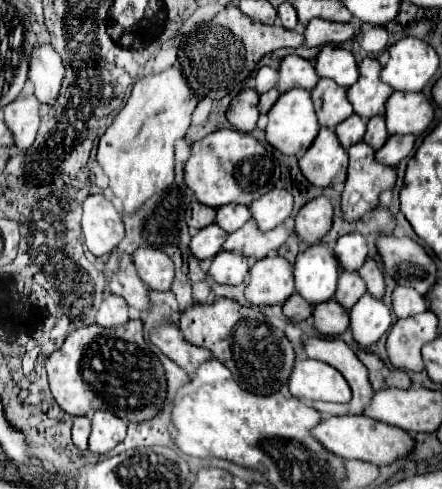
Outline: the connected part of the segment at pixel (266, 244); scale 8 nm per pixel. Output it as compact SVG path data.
M248 220L240 230L230 234L222 244L222 250L232 250L248 256L250 260L262 260L264 256L278 250L288 238L288 228L284 224L274 230L260 232L256 228L256 220Z

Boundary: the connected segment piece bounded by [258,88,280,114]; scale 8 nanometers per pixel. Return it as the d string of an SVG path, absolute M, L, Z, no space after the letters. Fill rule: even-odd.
M274 88L274 90L268 90L268 92L264 92L262 96L260 96L260 102L258 102L258 110L260 110L260 114L266 114L270 108L272 108L272 104L278 100L278 90Z

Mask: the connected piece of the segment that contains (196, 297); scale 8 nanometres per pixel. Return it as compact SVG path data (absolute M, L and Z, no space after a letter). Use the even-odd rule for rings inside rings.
M206 280L192 286L192 300L194 300L194 304L202 304L208 294L210 294L210 284Z

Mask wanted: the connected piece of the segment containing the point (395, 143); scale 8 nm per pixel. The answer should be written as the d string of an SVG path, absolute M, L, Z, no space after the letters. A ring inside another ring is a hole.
M390 136L386 144L376 152L376 160L386 166L398 166L402 158L406 158L414 148L414 136Z

